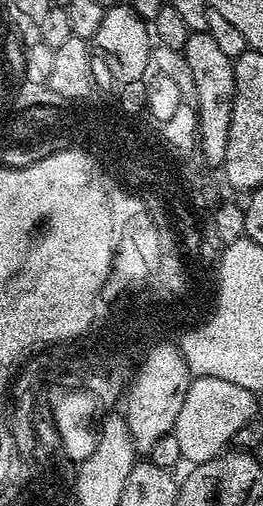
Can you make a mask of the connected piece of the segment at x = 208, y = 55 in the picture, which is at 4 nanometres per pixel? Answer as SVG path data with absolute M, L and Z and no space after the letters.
M207 32L189 33L182 53L186 64L190 64L190 76L194 76L191 88L191 93L196 94L194 121L204 165L208 168L223 167L226 144L230 144L230 116L234 112L234 60L221 51L217 42Z

